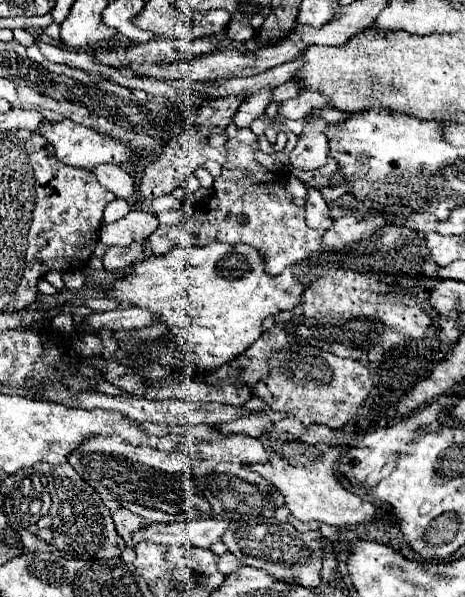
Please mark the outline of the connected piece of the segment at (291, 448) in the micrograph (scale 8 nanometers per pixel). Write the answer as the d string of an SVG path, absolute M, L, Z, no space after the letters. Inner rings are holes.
M266 429L266 433L262 433L262 441L270 453L268 461L250 463L250 469L262 475L284 495L284 505L296 519L320 521L328 525L360 525L374 519L378 507L346 491L340 479L334 475L334 457L340 457L340 447L334 447L332 443L310 445L306 441L298 441L298 437L290 433L280 433L276 429Z

